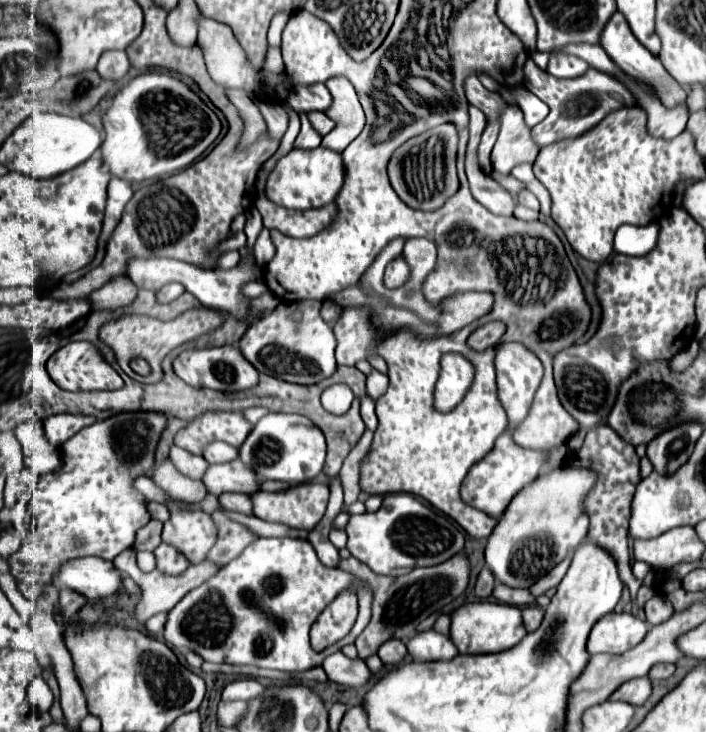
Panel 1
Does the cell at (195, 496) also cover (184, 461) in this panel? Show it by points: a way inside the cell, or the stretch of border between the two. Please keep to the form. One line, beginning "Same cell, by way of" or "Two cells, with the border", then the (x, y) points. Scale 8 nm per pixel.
Two cells, with the border (170, 457), (174, 466), (182, 474), (185, 474), (188, 478), (202, 481)

